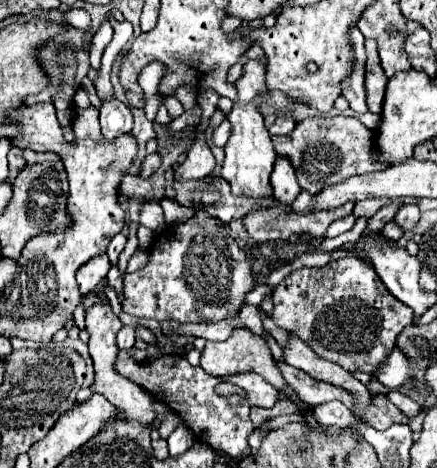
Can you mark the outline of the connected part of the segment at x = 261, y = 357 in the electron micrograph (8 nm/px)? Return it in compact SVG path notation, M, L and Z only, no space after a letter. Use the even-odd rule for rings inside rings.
M236 326L232 330L232 336L224 342L214 342L214 340L208 340L204 350L202 350L202 356L200 356L200 366L204 368L204 372L208 372L210 376L230 376L230 374L240 374L240 372L258 372L260 376L264 376L264 380L268 380L274 388L278 390L286 390L290 392L290 396L294 398L294 402L304 410L306 416L310 416L310 408L308 406L302 406L302 402L298 400L298 396L286 386L286 382L282 380L280 376L280 370L276 368L276 362L264 342L264 338L256 336L250 328L244 328L244 326Z

